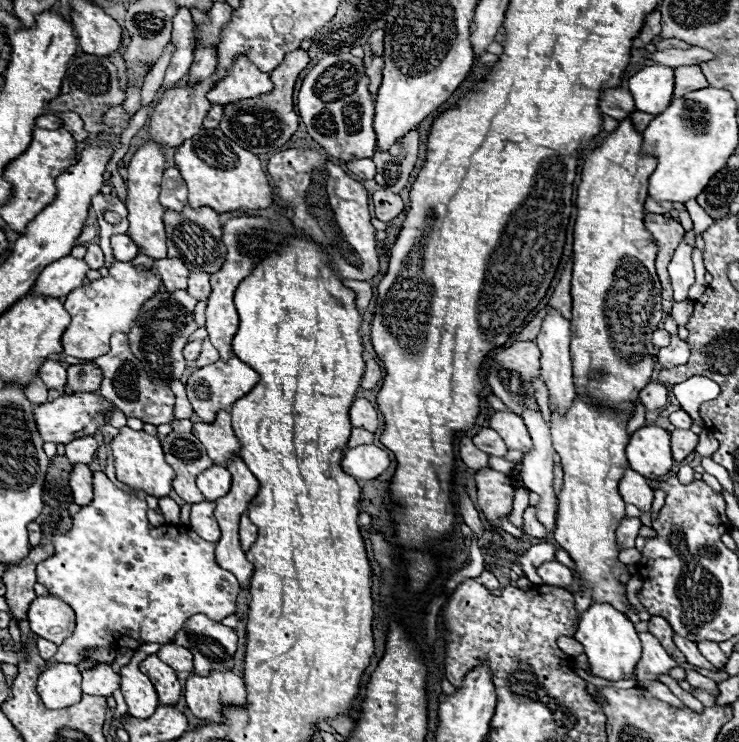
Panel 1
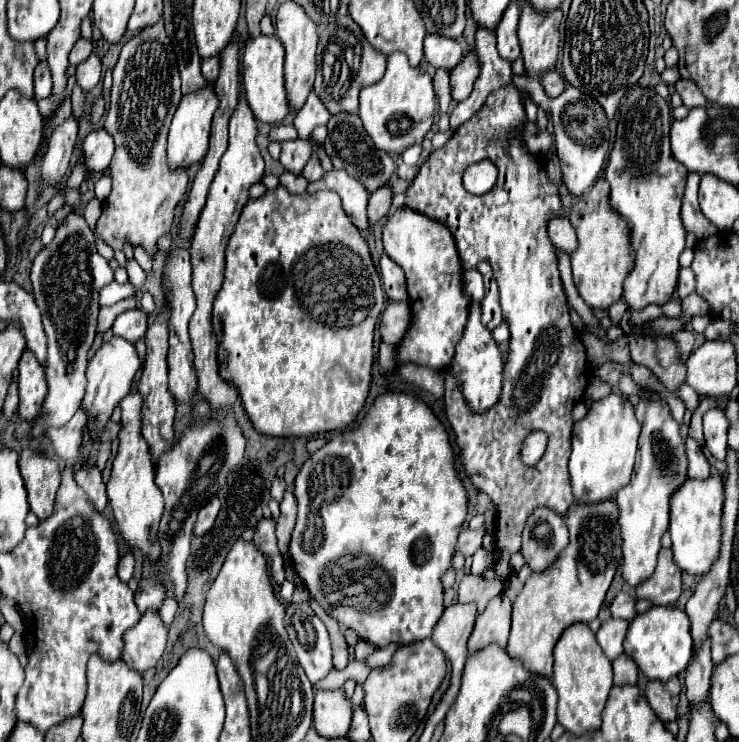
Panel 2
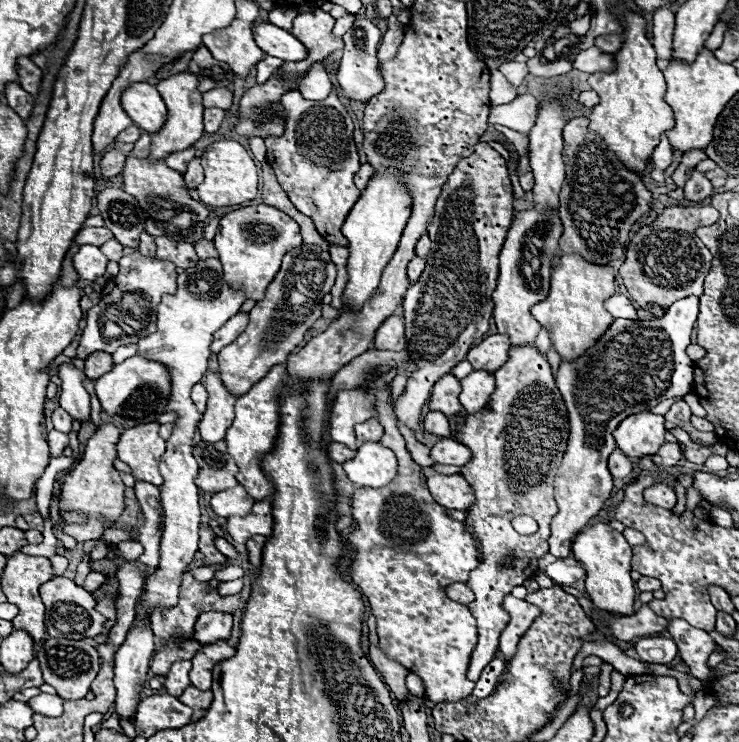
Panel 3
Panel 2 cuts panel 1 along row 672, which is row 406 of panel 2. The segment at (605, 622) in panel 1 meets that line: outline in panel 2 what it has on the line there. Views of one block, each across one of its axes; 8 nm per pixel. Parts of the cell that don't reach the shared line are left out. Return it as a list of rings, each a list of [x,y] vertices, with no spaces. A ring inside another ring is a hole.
[[[610,394],[594,402],[590,406],[588,416],[582,422],[576,422],[574,438],[572,438],[572,456],[570,456],[570,480],[578,504],[600,504],[604,500],[612,500],[616,498],[616,492],[630,482],[638,434],[640,434],[640,424],[634,416],[634,406],[620,394]]]

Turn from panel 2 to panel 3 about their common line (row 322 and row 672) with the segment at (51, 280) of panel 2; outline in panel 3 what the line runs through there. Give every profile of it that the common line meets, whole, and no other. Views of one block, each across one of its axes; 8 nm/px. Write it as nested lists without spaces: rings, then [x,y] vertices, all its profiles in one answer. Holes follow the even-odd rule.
[[[48,638],[40,650],[36,652],[36,658],[40,660],[40,668],[44,674],[44,682],[54,686],[58,696],[64,700],[80,700],[86,698],[90,692],[90,682],[96,678],[96,672],[100,670],[98,664],[98,652],[94,646],[90,646],[84,640],[68,640],[68,638]]]

